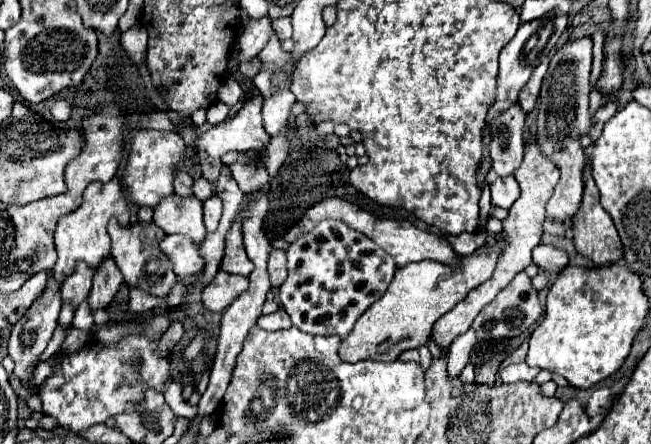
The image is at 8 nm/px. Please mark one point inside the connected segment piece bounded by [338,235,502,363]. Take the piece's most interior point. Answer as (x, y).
(403, 318)

